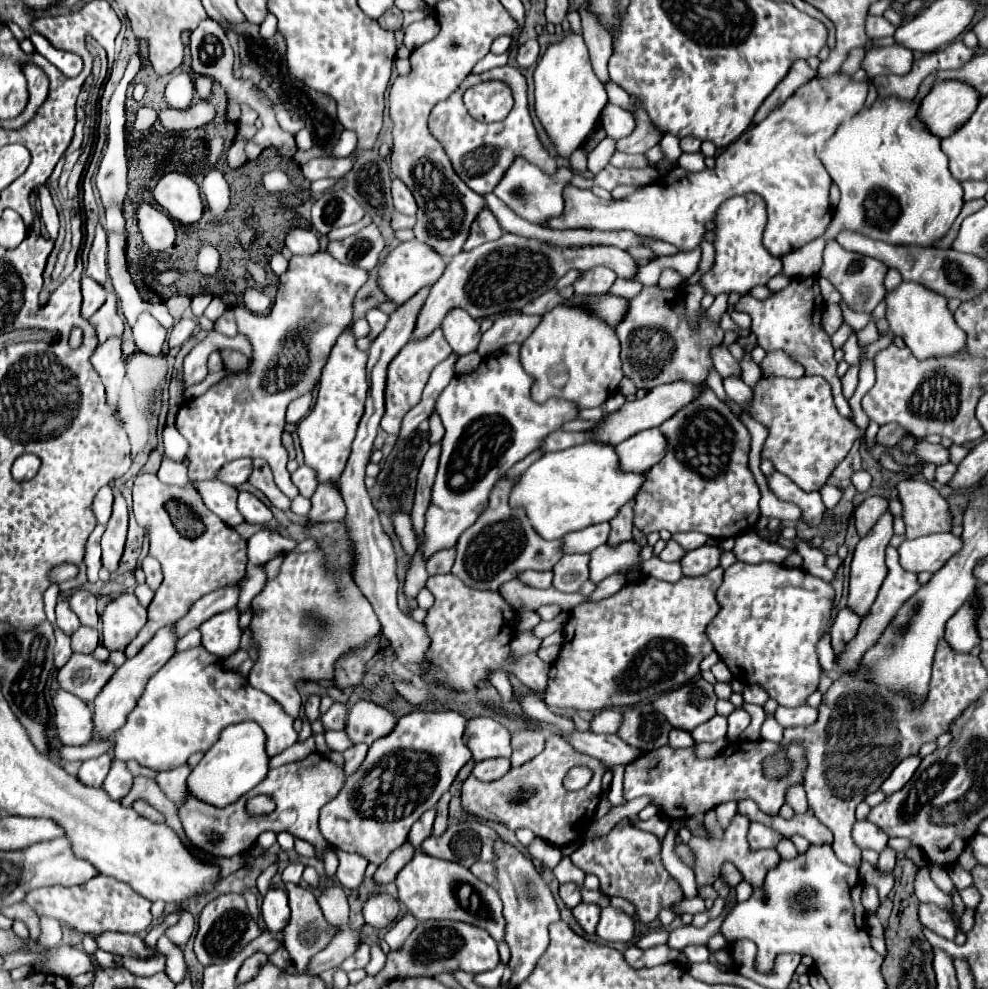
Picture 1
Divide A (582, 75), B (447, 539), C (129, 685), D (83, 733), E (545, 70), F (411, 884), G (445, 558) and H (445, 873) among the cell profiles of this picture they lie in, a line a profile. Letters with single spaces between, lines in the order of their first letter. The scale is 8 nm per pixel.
A E
B
C
D
F H
G

